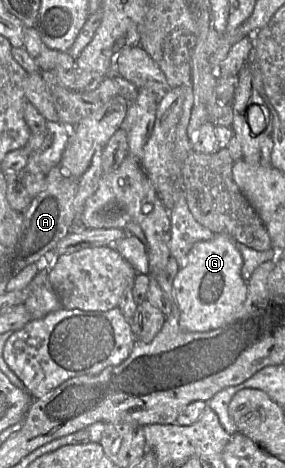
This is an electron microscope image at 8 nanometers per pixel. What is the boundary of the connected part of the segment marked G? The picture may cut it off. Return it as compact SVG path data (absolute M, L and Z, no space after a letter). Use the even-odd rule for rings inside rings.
M218 233L210 240L196 242L190 249L186 266L179 269L173 281L181 329L207 332L220 328L245 302L247 281L241 275L243 259L236 242L231 236Z

